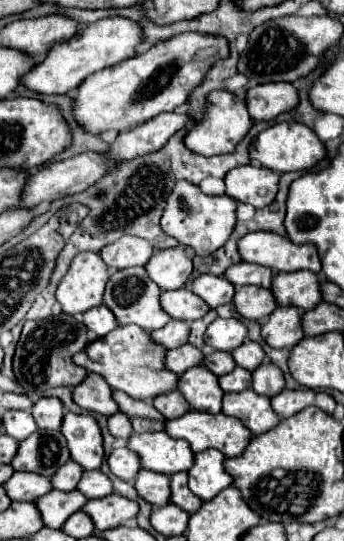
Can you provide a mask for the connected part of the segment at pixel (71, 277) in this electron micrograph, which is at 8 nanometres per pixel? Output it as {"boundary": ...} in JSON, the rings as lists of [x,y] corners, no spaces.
{"boundary":[[[78,254],[56,290],[56,300],[60,302],[62,312],[76,314],[100,306],[108,276],[108,266],[98,254]]]}

